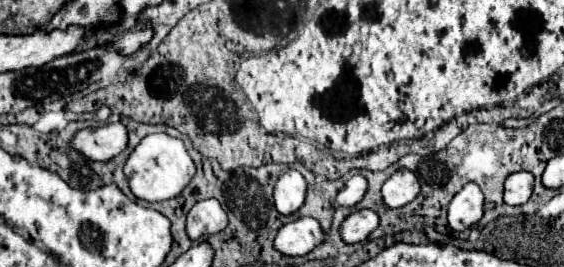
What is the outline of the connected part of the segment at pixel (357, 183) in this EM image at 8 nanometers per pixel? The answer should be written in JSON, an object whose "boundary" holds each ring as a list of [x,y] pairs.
{"boundary":[[[353,175],[337,193],[335,201],[341,207],[355,207],[363,199],[365,191],[367,191],[367,179],[363,175]]]}

